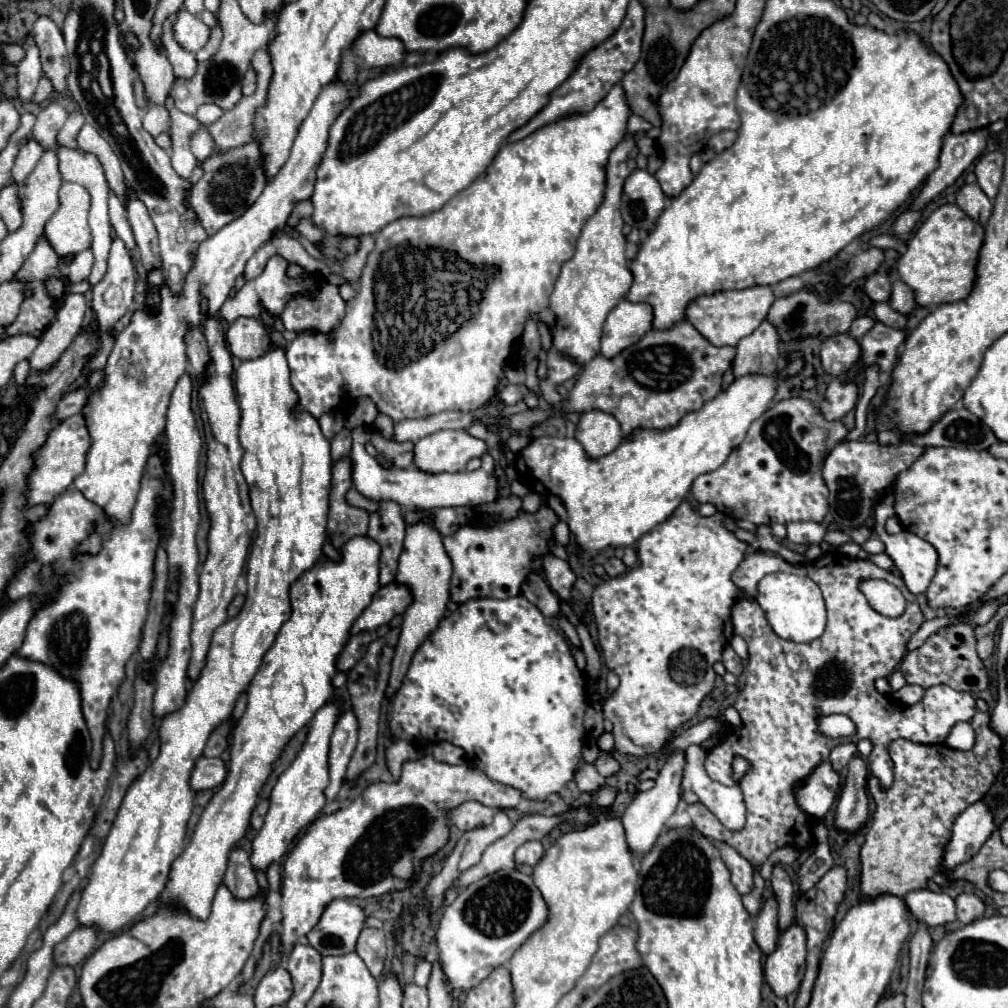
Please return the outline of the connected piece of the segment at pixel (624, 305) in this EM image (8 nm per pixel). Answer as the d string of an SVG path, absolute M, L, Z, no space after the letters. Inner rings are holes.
M620 300L604 322L600 340L600 354L604 358L618 356L624 348L630 348L652 328L652 308L648 304L634 304Z

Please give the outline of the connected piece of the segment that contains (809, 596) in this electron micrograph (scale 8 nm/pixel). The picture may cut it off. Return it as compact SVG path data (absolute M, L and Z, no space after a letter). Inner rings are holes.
M784 572L766 574L758 582L758 592L754 600L766 612L766 618L772 630L780 638L786 638L792 642L812 642L820 638L826 630L826 606L824 606L822 592L818 584L806 576L784 574Z

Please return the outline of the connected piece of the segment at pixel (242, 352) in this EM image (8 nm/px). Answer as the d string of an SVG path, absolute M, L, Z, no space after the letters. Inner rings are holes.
M240 318L232 322L226 332L226 346L230 354L240 360L252 360L256 356L262 356L270 342L286 346L286 340L280 332L268 332L264 324L260 324L260 320L256 318Z

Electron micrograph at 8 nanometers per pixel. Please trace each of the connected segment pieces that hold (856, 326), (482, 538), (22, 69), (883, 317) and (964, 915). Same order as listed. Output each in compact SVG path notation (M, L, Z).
M858 316L858 318L852 322L852 326L850 326L848 334L850 334L852 338L860 340L860 338L862 338L870 328L872 328L872 324L874 324L874 320L872 320L872 318L868 318L868 316Z
M542 506L536 514L526 514L526 512L522 512L520 510L520 514L518 514L518 518L514 518L514 520L508 520L508 522L498 522L496 526L492 526L492 528L480 528L480 526L462 526L454 536L448 536L448 538L444 538L444 548L448 550L448 556L450 556L450 560L452 560L452 566L454 566L454 574L452 574L452 588L450 588L450 598L454 600L454 602L458 602L458 604L464 604L464 602L468 602L468 600L472 600L472 598L510 598L510 596L516 596L518 592L520 592L520 584L524 582L524 578L526 578L526 574L530 572L530 570L540 570L540 560L538 560L538 556L542 556L544 552L548 552L548 548L546 548L546 540L552 536L552 528L554 528L554 524L558 522L558 516L548 508L548 506Z
M28 34L24 38L22 48L26 50L24 60L18 64L18 96L22 102L32 100L38 80L42 76L42 66L40 66L40 54L38 46L34 42L34 34Z
M886 302L874 304L874 316L878 318L878 322L882 322L882 324L886 324L890 328L896 328L896 330L902 330L906 326L906 322L908 322L906 316L894 312Z
M962 892L956 896L954 902L956 902L956 916L962 924L970 924L972 920L984 914L984 902L976 894Z

